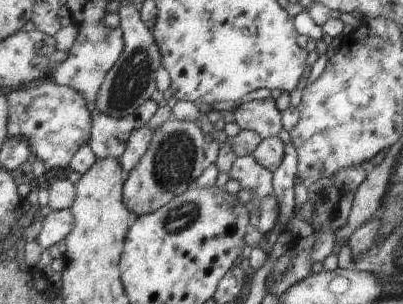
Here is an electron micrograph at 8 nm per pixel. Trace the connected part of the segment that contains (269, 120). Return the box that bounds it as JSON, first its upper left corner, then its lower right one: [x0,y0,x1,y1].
[233,98,283,139]

